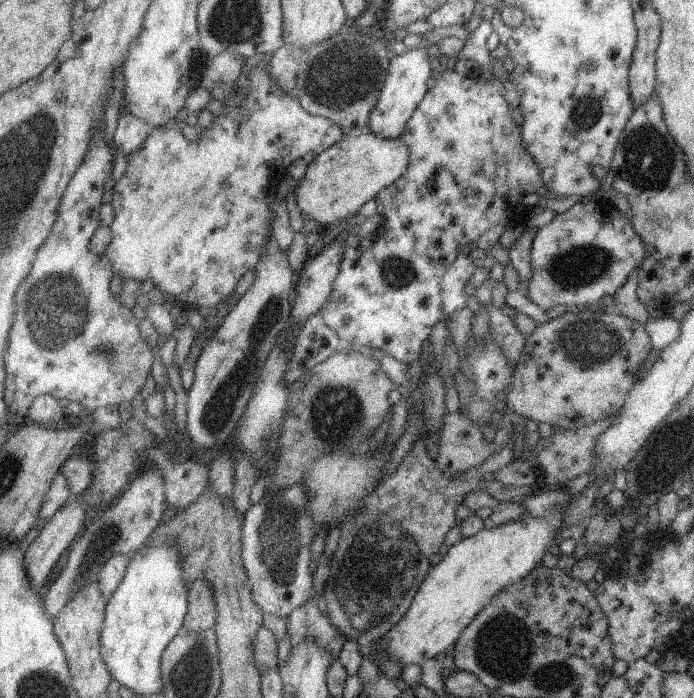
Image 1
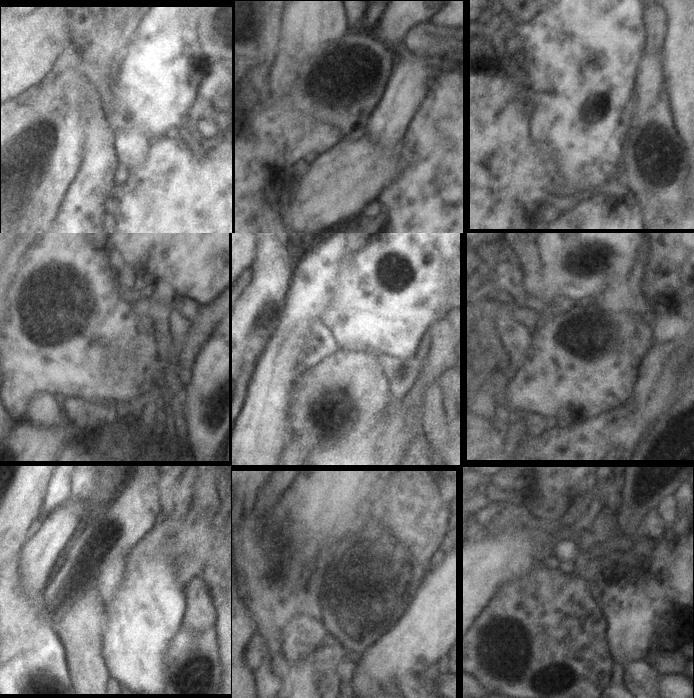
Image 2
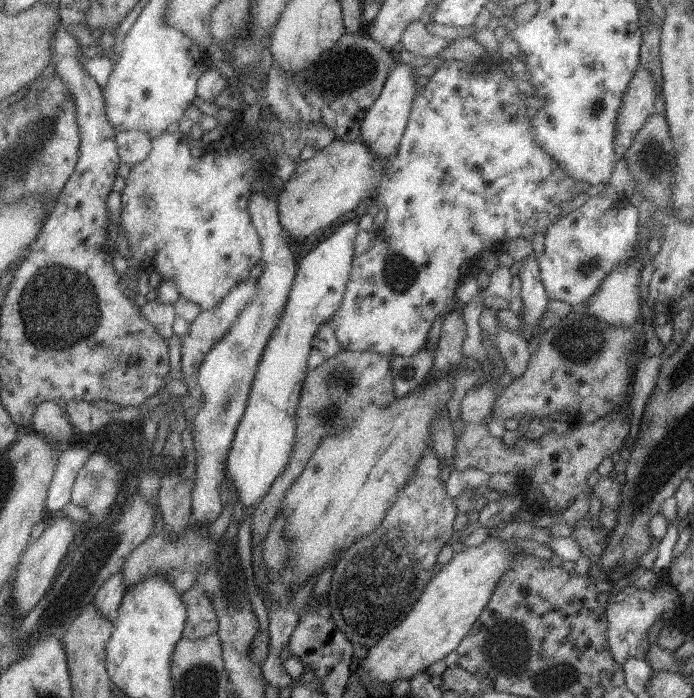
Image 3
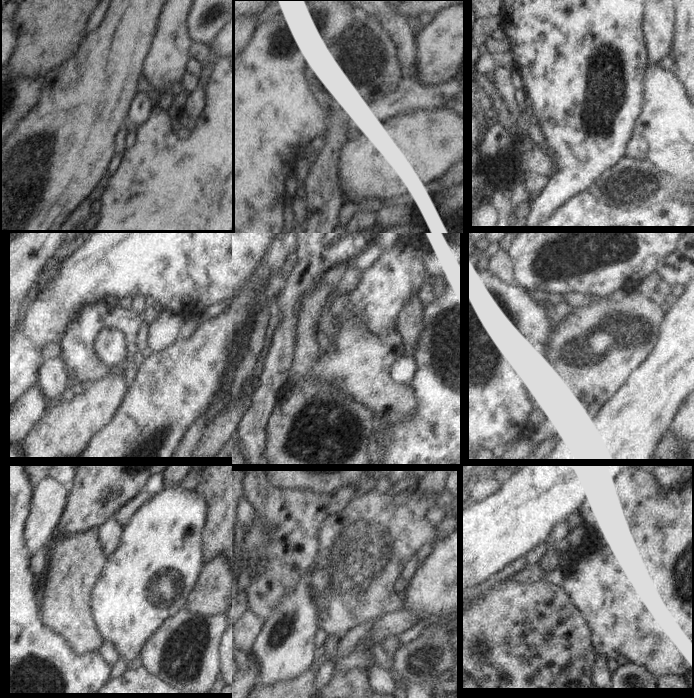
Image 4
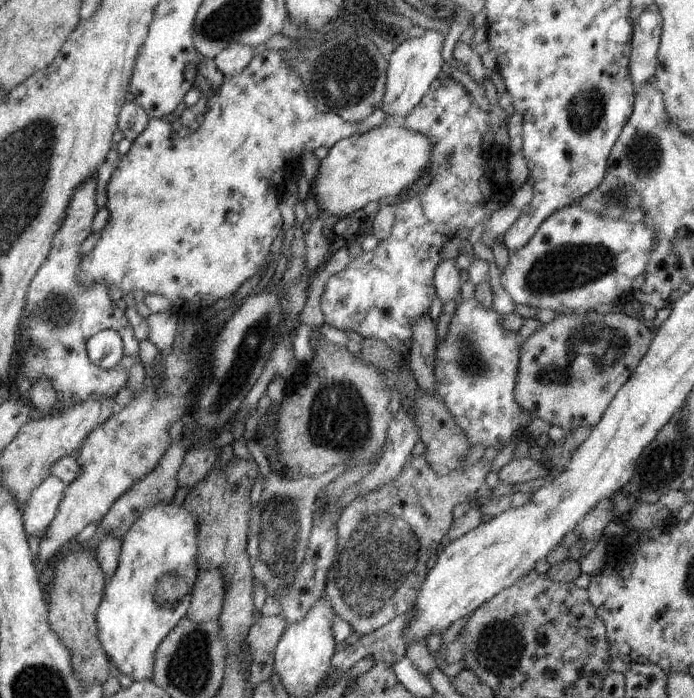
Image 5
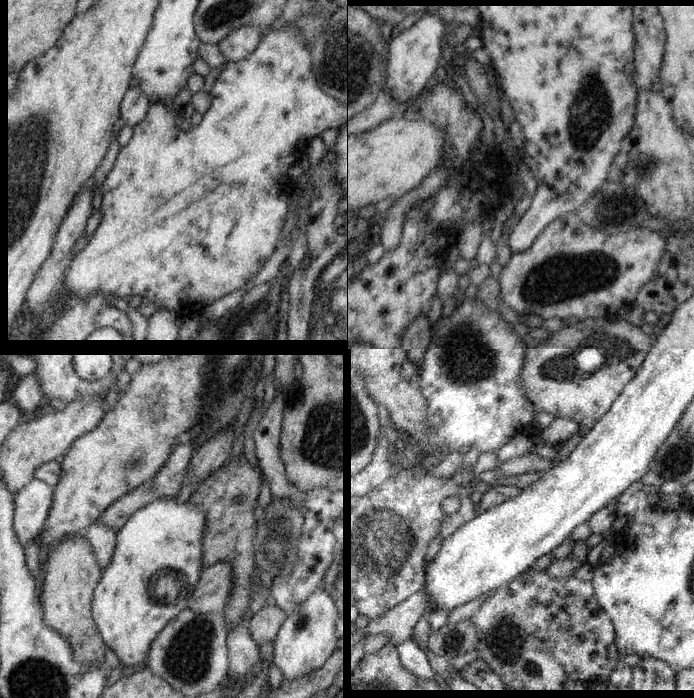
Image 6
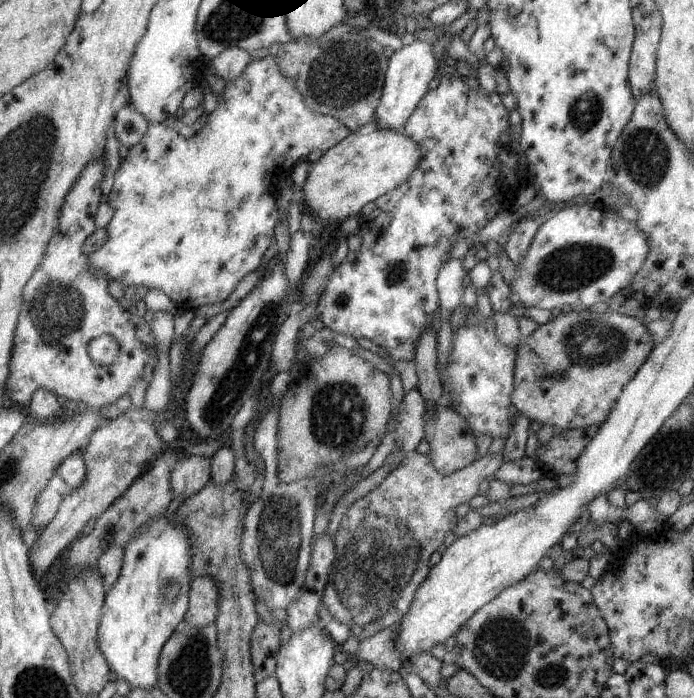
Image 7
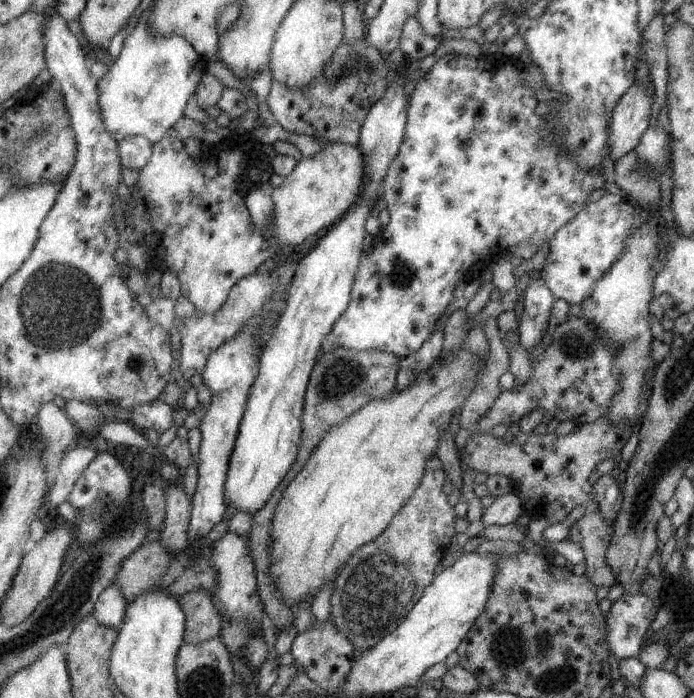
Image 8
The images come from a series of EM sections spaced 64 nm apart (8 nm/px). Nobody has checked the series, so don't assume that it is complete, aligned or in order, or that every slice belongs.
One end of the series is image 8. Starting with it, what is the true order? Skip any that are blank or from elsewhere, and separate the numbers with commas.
8, 3, 2, 1, 7, 5, 6, 4

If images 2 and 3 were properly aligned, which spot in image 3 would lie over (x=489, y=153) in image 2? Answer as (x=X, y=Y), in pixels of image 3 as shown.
(x=482, y=157)

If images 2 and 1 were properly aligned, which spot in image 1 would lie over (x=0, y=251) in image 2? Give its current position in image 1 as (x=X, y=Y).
(x=2, y=256)

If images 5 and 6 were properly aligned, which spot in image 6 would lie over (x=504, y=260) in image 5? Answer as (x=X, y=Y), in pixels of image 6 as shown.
(x=509, y=267)

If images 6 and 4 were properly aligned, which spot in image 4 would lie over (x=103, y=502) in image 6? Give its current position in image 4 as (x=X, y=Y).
(x=113, y=502)

